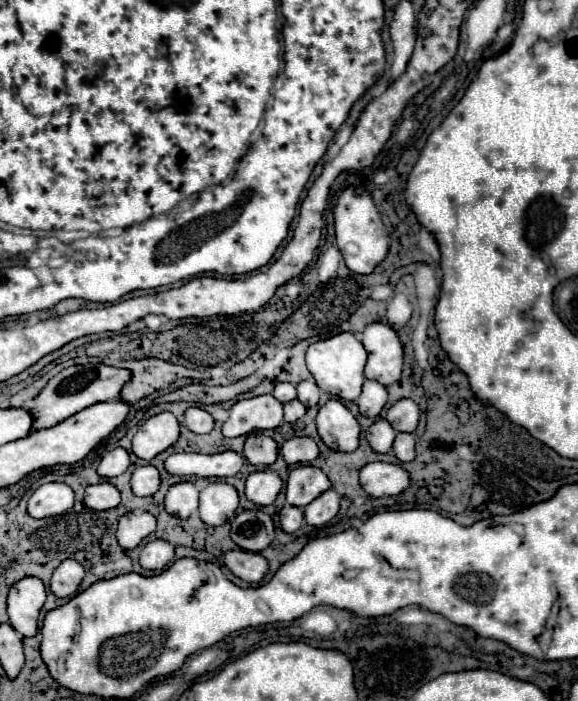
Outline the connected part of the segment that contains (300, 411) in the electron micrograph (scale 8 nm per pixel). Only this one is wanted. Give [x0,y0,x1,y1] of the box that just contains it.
[283,399,307,423]

